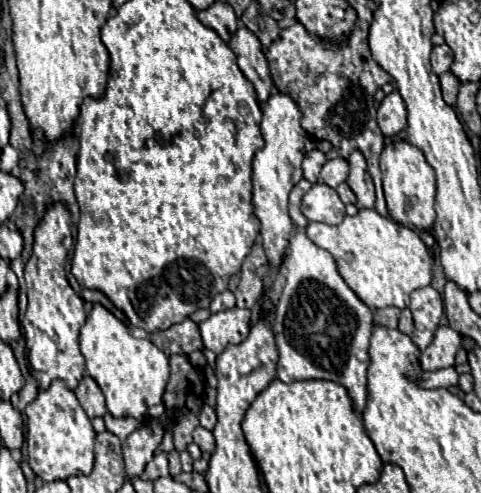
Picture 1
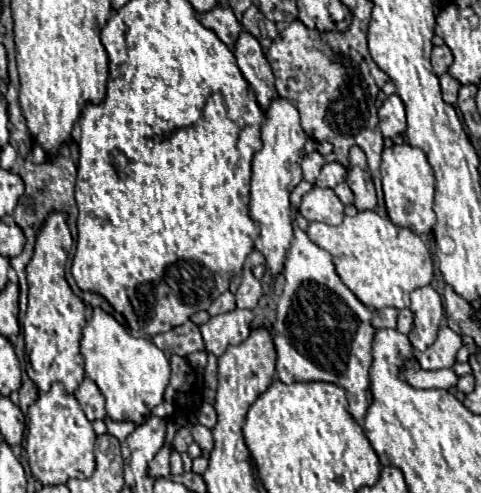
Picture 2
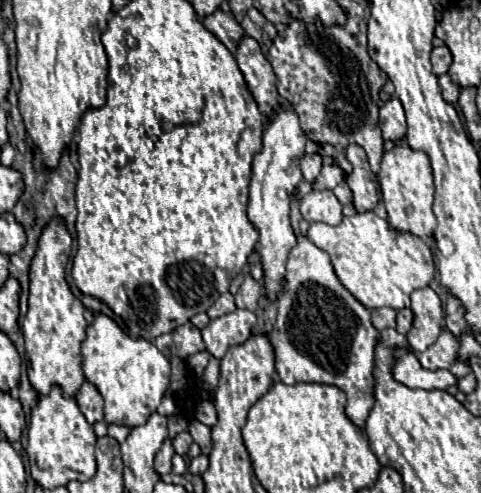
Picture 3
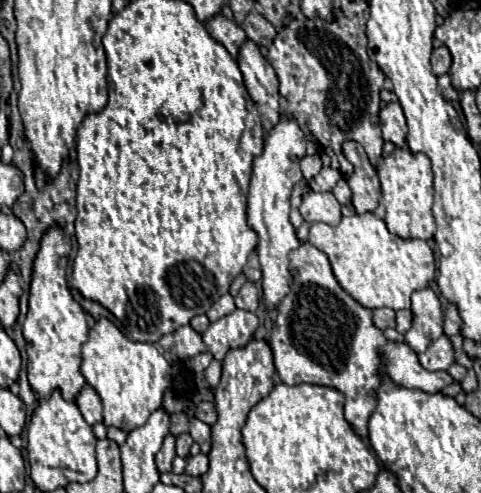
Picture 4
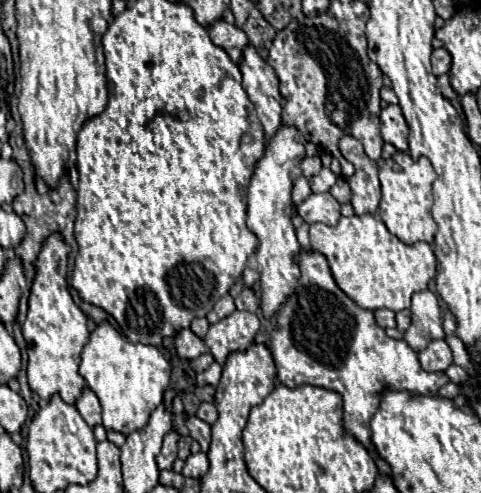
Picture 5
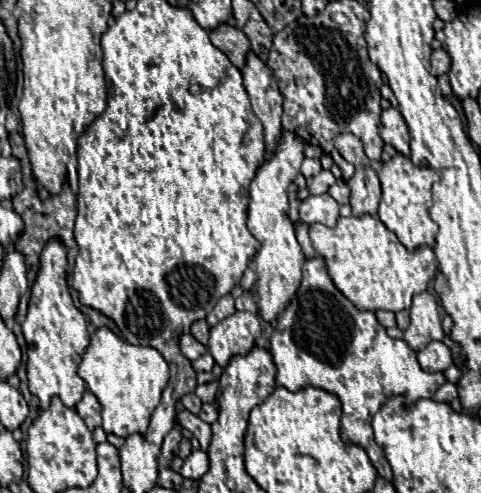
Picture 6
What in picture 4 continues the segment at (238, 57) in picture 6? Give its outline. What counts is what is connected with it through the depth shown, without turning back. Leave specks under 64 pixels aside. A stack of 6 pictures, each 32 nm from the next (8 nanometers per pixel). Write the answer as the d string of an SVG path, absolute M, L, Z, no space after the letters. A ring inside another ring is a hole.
M218 14L216 18L208 20L204 26L206 26L208 34L230 52L232 58L238 58L238 52L240 52L242 44L246 42L246 34L240 26L236 26L236 22Z

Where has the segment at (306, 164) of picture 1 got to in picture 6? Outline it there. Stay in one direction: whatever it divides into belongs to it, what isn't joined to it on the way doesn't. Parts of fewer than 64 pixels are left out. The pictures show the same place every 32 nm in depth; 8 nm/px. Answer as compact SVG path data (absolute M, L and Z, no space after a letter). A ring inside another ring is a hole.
M304 158L302 166L300 166L300 172L304 174L304 178L310 178L310 176L316 176L320 172L320 160L318 158Z

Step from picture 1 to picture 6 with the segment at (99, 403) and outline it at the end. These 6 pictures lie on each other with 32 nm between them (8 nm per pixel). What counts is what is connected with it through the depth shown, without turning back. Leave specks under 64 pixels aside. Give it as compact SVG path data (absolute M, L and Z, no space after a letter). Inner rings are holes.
M86 392L82 396L82 400L76 404L76 412L80 414L80 418L86 422L86 426L90 430L100 426L100 420L102 420L100 418L100 404L98 404L98 400L96 400L96 396L92 392Z

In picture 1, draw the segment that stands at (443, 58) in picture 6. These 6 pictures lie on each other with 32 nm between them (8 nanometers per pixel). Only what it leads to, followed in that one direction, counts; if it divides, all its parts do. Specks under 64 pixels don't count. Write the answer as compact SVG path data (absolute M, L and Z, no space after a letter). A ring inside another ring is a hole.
M446 44L432 48L430 64L432 64L432 72L434 72L434 74L440 76L440 74L448 72L450 66L452 66L452 62L454 62L454 54L452 54L452 50L450 50Z

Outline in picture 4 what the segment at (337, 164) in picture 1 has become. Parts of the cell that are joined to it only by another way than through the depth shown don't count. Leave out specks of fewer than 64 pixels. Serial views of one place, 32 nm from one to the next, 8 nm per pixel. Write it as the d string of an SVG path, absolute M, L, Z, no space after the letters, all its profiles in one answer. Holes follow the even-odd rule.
M322 168L320 174L314 178L314 182L310 182L310 188L314 192L320 192L320 190L332 190L334 184L340 180L340 172L338 170L332 170L332 168Z

